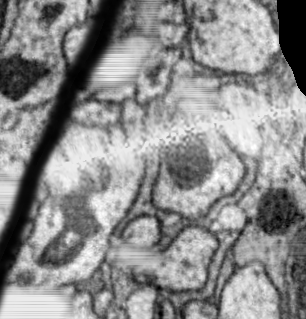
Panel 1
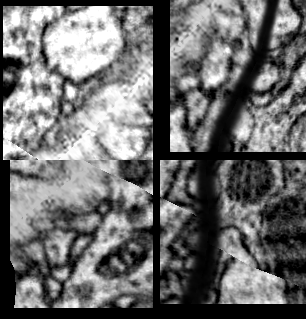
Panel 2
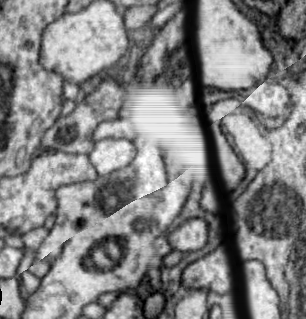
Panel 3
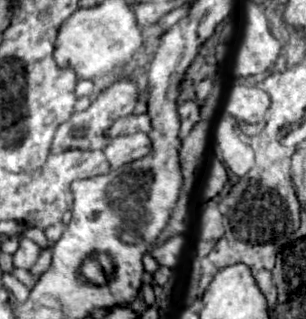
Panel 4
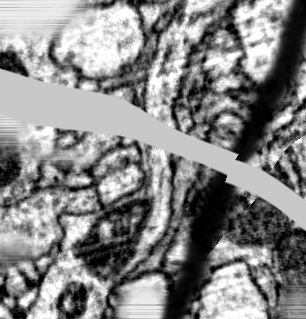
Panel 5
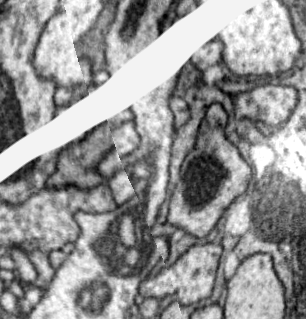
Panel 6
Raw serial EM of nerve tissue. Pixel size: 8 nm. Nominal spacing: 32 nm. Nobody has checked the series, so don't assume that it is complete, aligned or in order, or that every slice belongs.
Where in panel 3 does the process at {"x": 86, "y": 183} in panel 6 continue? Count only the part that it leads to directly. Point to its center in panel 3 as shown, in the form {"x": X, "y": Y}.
{"x": 74, "y": 134}

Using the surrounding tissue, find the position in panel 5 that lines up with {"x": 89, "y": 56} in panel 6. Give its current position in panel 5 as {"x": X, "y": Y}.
{"x": 129, "y": 91}

